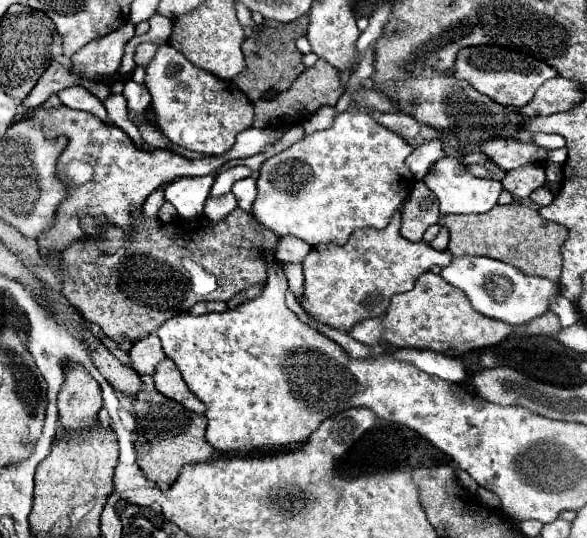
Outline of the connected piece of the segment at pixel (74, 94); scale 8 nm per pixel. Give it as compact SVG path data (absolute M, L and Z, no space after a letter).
M72 86L68 90L62 90L62 92L58 92L58 96L60 96L62 104L68 106L68 108L90 112L104 122L107 119L107 111L103 103L82 86Z

